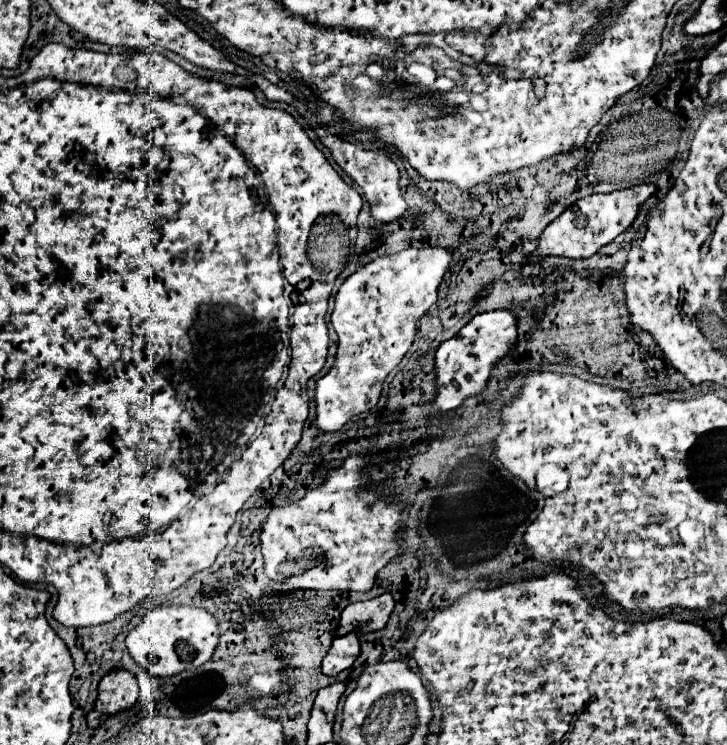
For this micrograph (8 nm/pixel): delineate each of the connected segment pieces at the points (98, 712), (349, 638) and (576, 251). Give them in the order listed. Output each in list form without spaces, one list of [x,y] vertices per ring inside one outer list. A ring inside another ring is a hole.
[[[111,670],[99,682],[99,700],[93,712],[87,714],[87,724],[95,728],[103,714],[115,714],[131,708],[139,698],[139,684],[127,670]]]
[[[355,632],[337,636],[331,644],[331,650],[327,652],[327,656],[323,660],[323,674],[337,676],[339,672],[351,668],[359,654],[361,654],[361,644],[359,644],[359,636]]]
[[[639,184],[609,194],[593,194],[577,200],[559,218],[555,218],[541,234],[537,252],[539,256],[565,256],[565,258],[589,258],[603,246],[611,244],[621,232],[625,232],[639,214],[639,208],[657,192],[655,184]]]

